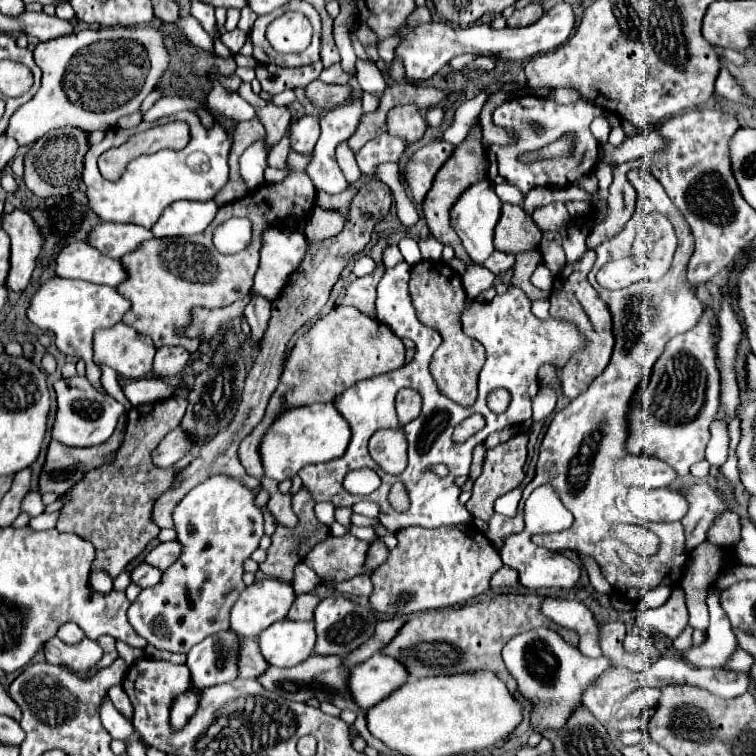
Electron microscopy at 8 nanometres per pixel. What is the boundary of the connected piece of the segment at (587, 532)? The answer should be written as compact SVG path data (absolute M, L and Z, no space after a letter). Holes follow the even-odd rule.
M648 173L648 211L642 209L642 205L638 205L638 193L636 197L636 209L630 220L626 225L632 225L632 229L636 229L638 233L638 227L642 225L642 219L644 215L650 213L662 213L664 217L670 219L670 223L674 225L674 231L676 231L676 237L678 237L678 247L676 247L676 253L674 253L674 261L672 261L672 267L670 271L654 281L654 283L648 283L648 285L630 285L626 289L618 289L618 291L610 291L610 289L604 289L596 283L596 273L600 269L602 263L610 261L614 257L614 239L602 243L598 247L598 259L590 271L590 283L596 285L596 291L600 293L600 297L608 303L610 307L610 313L614 317L614 337L616 337L616 345L614 345L614 353L612 353L612 359L608 363L608 367L604 369L602 375L598 375L592 385L580 393L580 397L576 397L574 401L570 401L562 411L558 411L542 439L542 445L540 445L540 453L538 453L538 463L536 463L536 475L534 479L524 487L524 493L522 493L522 501L520 501L520 507L518 507L518 515L516 517L500 517L498 513L488 521L488 531L486 531L486 537L488 541L494 541L494 547L500 549L500 545L504 545L504 537L512 535L512 533L520 533L524 529L524 501L528 499L528 495L532 493L532 489L540 487L540 485L552 485L556 489L556 493L562 497L562 503L566 505L566 509L572 511L574 515L574 525L570 529L566 529L564 533L552 533L552 535L532 535L532 541L536 545L542 545L546 549L552 549L552 551L560 551L560 549L572 549L572 551L578 551L578 553L586 553L586 555L592 555L598 563L600 563L600 569L602 569L602 575L608 579L608 583L612 585L614 591L618 591L620 595L628 597L628 599L642 599L644 593L638 593L642 589L652 589L656 587L658 583L664 581L664 565L666 565L666 583L670 585L676 585L682 577L682 569L686 565L686 547L684 547L684 527L682 523L672 523L672 525L656 525L656 523L646 523L646 521L638 521L628 505L626 505L626 497L628 497L628 487L624 483L620 483L618 475L616 475L616 461L626 457L628 451L626 451L626 439L628 439L628 409L630 409L630 401L632 401L632 395L636 393L636 389L640 387L640 383L650 375L656 359L662 355L664 351L664 345L674 337L674 335L680 335L688 329L692 329L698 319L702 317L702 303L696 299L696 291L690 287L690 283L686 281L686 265L688 265L688 259L692 255L692 249L694 249L694 237L692 237L692 231L688 229L688 223L686 219L682 217L682 213L674 207L674 203L668 199L666 191L662 189L662 185L658 183L658 179L654 179L650 173ZM614 523L640 523L640 525L646 525L648 529L656 531L656 535L662 539L660 543L660 551L650 557L650 559L642 559L640 555L632 553L626 545L622 545L620 541L616 541L612 537L612 525Z

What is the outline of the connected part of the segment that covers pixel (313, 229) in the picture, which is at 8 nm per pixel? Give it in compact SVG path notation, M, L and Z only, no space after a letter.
M314 207L310 219L304 227L304 235L306 235L306 239L312 239L312 241L324 241L324 239L340 233L342 227L344 227L344 223L338 223L336 211L324 211L320 207Z

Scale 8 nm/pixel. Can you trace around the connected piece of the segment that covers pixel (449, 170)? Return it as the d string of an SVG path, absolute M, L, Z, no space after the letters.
M476 125L470 133L470 137L466 139L466 143L458 145L452 153L452 157L442 165L442 169L436 173L434 177L434 185L432 189L428 191L428 197L424 199L422 203L422 209L424 209L424 217L426 217L426 223L428 223L428 229L430 229L430 235L436 237L440 243L444 245L450 245L456 253L456 257L464 263L464 265L470 265L470 257L464 253L464 247L456 235L456 231L452 229L450 225L450 209L452 205L456 203L456 197L460 197L460 193L464 193L464 189L472 187L476 181L482 181L486 179L486 171L488 171L488 161L486 161L486 155L484 155L484 149L482 149L482 143L480 143L480 125Z

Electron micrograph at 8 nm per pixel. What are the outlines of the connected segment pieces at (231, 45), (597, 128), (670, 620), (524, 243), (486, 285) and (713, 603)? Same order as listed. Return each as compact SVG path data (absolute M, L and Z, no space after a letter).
M234 29L234 31L230 31L230 33L224 33L224 35L220 37L220 41L222 41L234 55L238 55L238 51L242 49L242 45L244 45L244 41L246 41L246 33L240 31L240 29Z
M596 117L594 119L594 137L598 139L598 143L606 143L608 141L608 133L610 133L610 125L606 123L606 119Z
M676 587L672 597L658 609L646 609L636 613L636 621L644 629L654 629L670 639L676 639L688 625L688 611L684 603L684 591Z
M504 203L502 217L496 225L494 247L502 253L520 253L526 249L536 249L540 245L542 231L520 205Z
M482 265L466 267L466 271L460 277L462 277L462 285L464 285L466 295L472 299L476 299L482 291L490 289L494 283L494 275Z
M716 585L708 589L708 609L710 609L710 627L706 631L706 641L702 645L692 645L682 655L694 667L718 667L722 669L728 657L732 655L736 645L736 637L732 625L720 605L720 591Z

